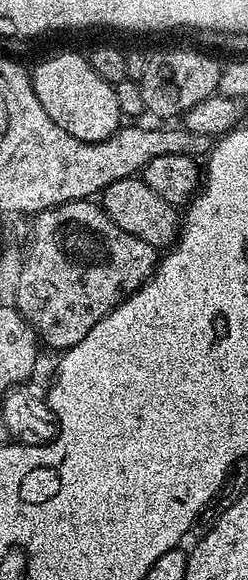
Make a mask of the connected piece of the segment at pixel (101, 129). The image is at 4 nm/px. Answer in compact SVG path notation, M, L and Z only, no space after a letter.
M59 53L45 58L31 73L33 91L37 91L41 107L61 131L69 131L73 139L104 141L121 128L118 92L116 86L105 83L102 72L84 54L83 57L79 53Z

